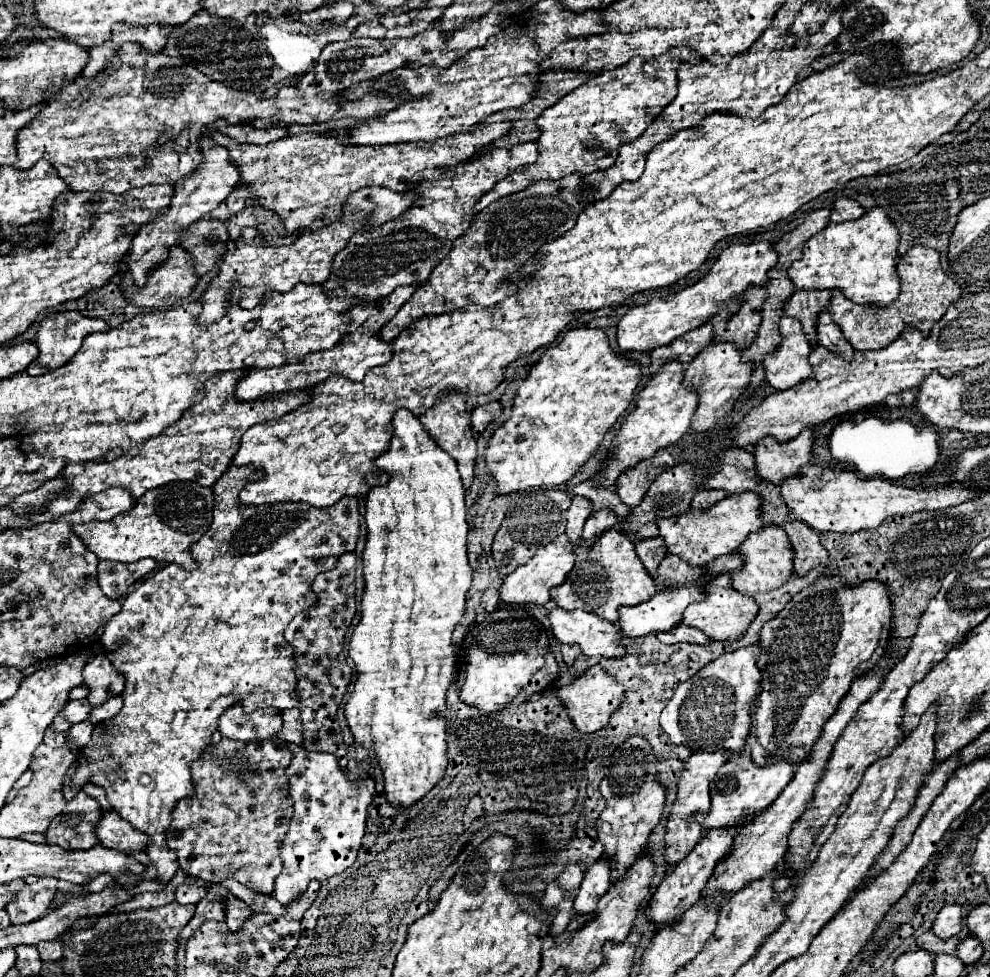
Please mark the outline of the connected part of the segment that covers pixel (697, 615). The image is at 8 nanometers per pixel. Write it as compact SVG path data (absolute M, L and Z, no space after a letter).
M719 575L713 581L707 583L707 595L701 603L693 603L687 607L683 621L685 625L701 629L705 635L709 635L713 641L735 641L743 637L751 621L757 617L759 605L751 597L743 597L739 591L731 585L731 575Z

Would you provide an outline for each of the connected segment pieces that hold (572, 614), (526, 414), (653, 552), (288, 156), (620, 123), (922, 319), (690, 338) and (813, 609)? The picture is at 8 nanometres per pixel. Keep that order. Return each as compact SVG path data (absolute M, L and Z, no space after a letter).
M553 607L549 611L549 621L555 637L561 643L579 645L581 651L589 657L601 655L617 659L625 655L625 647L621 645L625 635L619 631L619 625L603 621L601 617L595 617L595 613L581 609L563 611Z
M587 325L571 327L561 343L545 349L541 361L531 367L529 377L517 391L511 419L495 431L485 449L485 463L499 485L499 495L523 491L527 487L557 487L571 479L575 471L597 451L603 435L627 409L639 381L641 365L617 355L603 329Z
M653 537L653 539L645 539L641 543L637 543L637 555L641 559L641 563L645 565L645 569L649 571L651 577L657 575L659 563L667 557L667 547L665 541L661 537Z
M493 123L493 125L485 125L479 131L469 131L469 133L459 133L459 135L451 135L445 139L439 139L435 143L399 143L399 145L373 145L373 147L353 147L353 145L341 145L335 137L323 137L317 133L299 133L299 135L289 135L285 139L279 139L275 143L269 145L247 145L247 143L237 143L231 137L219 133L219 131L211 131L209 137L215 141L215 145L225 147L231 155L229 161L235 163L237 167L241 167L241 185L249 185L249 195L251 199L255 199L257 207L269 209L275 215L279 215L287 235L293 235L295 229L307 229L311 227L311 223L322 217L324 224L331 222L331 212L334 218L339 219L342 215L342 205L349 193L361 189L361 187L387 187L391 191L403 191L409 185L409 177L413 177L415 173L423 171L423 169L435 169L435 167L451 167L451 165L459 165L463 161L467 161L473 153L481 151L483 147L487 147L491 141L501 139L509 133L511 123Z
M669 49L663 53L663 57L631 59L619 69L591 77L587 83L559 99L553 107L545 109L537 117L537 127L541 129L541 137L537 139L537 161L497 181L495 187L479 199L475 213L501 197L527 189L531 183L541 179L563 179L571 173L589 175L593 171L611 167L619 153L619 145L637 139L647 125L651 125L651 121L675 99L677 67L683 61L699 63L701 57L697 53L693 55L691 49Z
M915 247L909 249L897 263L897 273L901 281L901 291L899 297L883 307L867 307L855 305L853 301L847 301L843 293L831 293L831 309L833 311L833 321L843 329L847 341L857 349L857 351L867 351L867 349L883 349L889 343L893 343L905 327L915 327L919 329L925 337L929 335L931 327L943 317L947 307L961 297L961 287L941 269L939 263L939 253L935 249L927 247Z
M711 323L701 325L699 329L693 329L691 333L687 333L687 335L685 335L687 351L685 351L683 355L675 355L675 353L671 353L671 355L667 355L665 359L673 357L673 359L679 359L681 363L691 363L691 361L699 355L699 351L701 351L701 349L705 349L705 347L709 345L711 337L713 337L713 325L711 325Z
M821 577L809 589L797 593L783 613L773 617L761 629L761 655L757 667L761 669L761 693L751 709L753 729L747 737L747 749L755 765L765 765L769 761L801 763L805 761L815 741L823 733L823 725L837 711L841 699L849 693L851 683L861 675L855 673L861 663L869 661L881 639L889 639L891 629L891 601L883 585L867 581L867 585L845 587L839 577Z

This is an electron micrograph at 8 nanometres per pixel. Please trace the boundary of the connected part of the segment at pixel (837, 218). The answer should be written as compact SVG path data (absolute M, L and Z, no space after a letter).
M839 199L831 211L831 223L843 223L851 219L859 219L865 209L853 199Z

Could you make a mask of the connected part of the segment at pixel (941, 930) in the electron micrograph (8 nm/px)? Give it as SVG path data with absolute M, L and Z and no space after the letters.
M945 905L933 923L933 933L941 939L949 939L959 935L961 931L961 907L959 905Z

